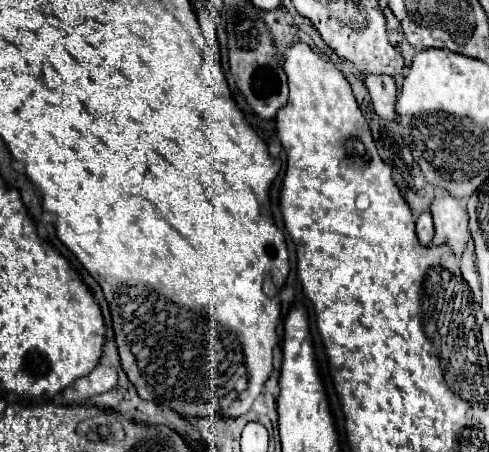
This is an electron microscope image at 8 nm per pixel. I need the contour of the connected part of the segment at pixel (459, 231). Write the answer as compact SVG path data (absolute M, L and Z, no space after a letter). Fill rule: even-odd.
M438 190L430 202L430 212L434 218L434 244L448 244L456 250L456 256L464 250L464 244L470 244L468 234L468 216L460 202L460 198L448 194L446 190Z

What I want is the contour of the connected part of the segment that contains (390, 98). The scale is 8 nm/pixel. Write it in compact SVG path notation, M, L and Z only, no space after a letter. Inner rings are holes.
M372 76L364 78L364 84L372 96L374 110L384 120L398 120L396 114L396 84L390 76L384 76L384 80L372 80Z

